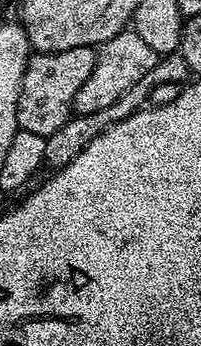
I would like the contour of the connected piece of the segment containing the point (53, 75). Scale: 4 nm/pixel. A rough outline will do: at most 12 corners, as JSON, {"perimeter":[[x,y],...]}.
{"perimeter":[[91,46],[33,53],[16,125],[49,138],[94,72]]}

